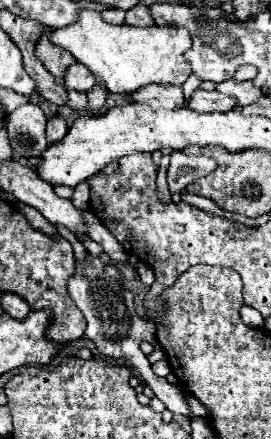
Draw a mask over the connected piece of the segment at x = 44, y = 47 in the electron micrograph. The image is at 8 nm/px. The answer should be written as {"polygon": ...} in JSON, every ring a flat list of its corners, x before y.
{"polygon":[[44,25,42,29,42,35,40,35,40,41,36,43,36,57,44,63,44,67,56,77,56,81,62,83,64,79,64,69,68,69,68,65,72,65,72,61,76,61,68,51,52,45,48,33,52,29]]}

